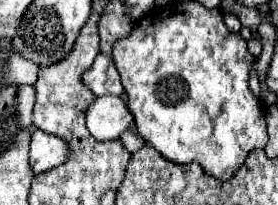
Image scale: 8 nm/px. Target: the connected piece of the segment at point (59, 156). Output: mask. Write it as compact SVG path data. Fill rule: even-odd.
M36 129L32 133L32 141L30 141L30 167L34 171L34 175L38 173L46 173L50 171L52 167L64 163L68 155L68 145L54 137L54 135L48 135L40 129Z

